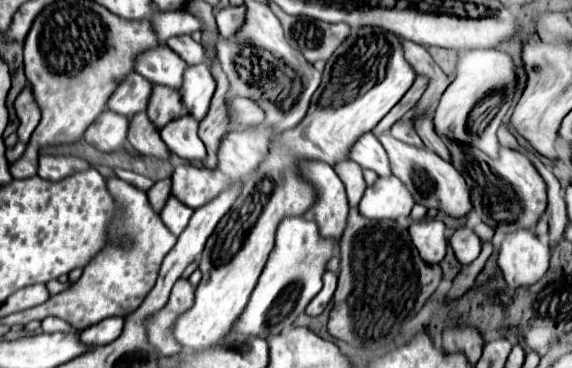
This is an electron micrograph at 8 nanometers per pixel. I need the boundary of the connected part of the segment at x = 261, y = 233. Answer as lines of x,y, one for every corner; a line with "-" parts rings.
379,26
351,30
347,40
343,40
327,60
321,86
311,98
307,118
275,140
267,158
247,178
235,206
231,206
209,236
199,262
203,278
195,290
195,304
173,324
173,336
183,348
199,352
219,344
231,332
267,262
279,222
285,216
301,216
309,210
315,192
295,170
299,158
317,158
327,164
345,160
355,140
381,122
405,96
415,78
415,68
405,60
403,44
397,34

